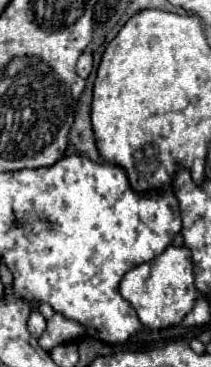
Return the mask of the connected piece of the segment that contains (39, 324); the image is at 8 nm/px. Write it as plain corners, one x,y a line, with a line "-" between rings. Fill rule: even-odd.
31,310
29,318
27,318
27,328
29,328
29,332
31,332
35,338
41,336
41,332
45,330
45,318
41,316
39,310

